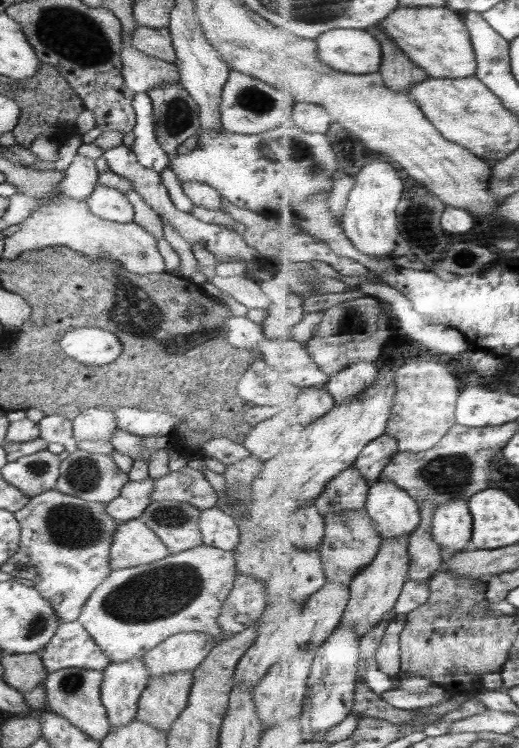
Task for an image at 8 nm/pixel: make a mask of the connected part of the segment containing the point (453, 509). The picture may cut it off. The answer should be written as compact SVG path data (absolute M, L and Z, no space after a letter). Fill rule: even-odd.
M463 498L443 504L435 512L434 538L438 544L464 551L473 542L475 518Z

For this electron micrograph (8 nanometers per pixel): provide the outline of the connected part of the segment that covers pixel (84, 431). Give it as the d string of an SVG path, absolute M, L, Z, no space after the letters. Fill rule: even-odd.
M103 408L84 409L72 420L73 435L80 440L109 441L117 429L117 420L112 411Z

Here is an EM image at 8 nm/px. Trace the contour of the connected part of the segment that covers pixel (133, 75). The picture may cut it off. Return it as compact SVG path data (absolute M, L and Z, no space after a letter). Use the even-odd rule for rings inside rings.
M124 37L121 41L122 76L126 86L135 93L146 93L156 85L164 83L179 85L179 74L174 63L140 52L131 41Z

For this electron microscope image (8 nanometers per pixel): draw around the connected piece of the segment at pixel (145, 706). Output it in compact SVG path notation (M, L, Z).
M192 671L154 677L139 696L136 721L168 732L186 708L192 684Z

